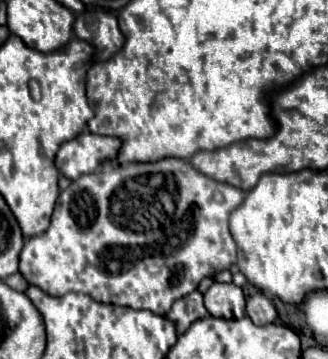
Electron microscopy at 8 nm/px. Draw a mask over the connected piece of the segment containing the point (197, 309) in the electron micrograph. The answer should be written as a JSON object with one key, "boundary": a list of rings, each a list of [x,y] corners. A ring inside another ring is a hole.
{"boundary":[[[194,291],[182,299],[178,299],[170,313],[166,315],[174,325],[176,325],[176,333],[182,335],[186,333],[186,329],[196,321],[196,319],[202,319],[206,317],[208,311],[204,309],[204,303],[202,303],[202,293],[200,291]]]}

